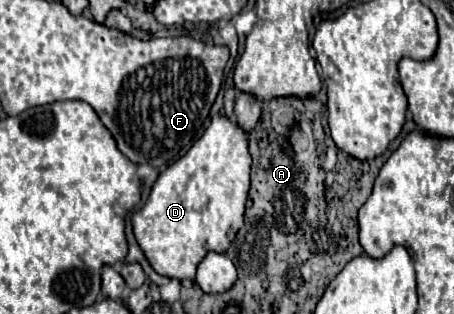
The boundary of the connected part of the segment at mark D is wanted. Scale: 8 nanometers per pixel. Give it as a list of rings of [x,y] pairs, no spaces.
[[[215,116],[203,136],[191,146],[191,150],[165,172],[161,172],[145,206],[131,216],[135,240],[157,274],[177,278],[181,282],[195,280],[197,266],[207,252],[225,254],[229,250],[237,230],[243,226],[243,212],[249,192],[249,170],[251,156],[247,150],[247,134],[229,118]]]

